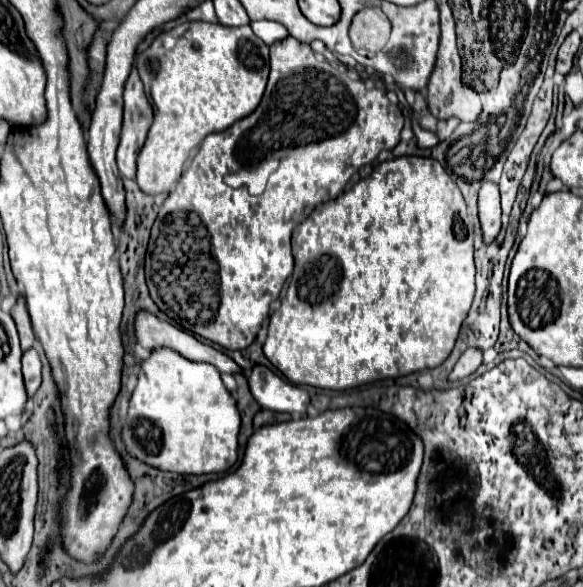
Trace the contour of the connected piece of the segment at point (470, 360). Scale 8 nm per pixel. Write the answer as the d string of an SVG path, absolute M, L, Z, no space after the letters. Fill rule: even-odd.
M466 350L460 360L456 362L452 374L450 374L450 380L462 380L462 378L468 378L470 374L474 374L482 364L482 350Z

